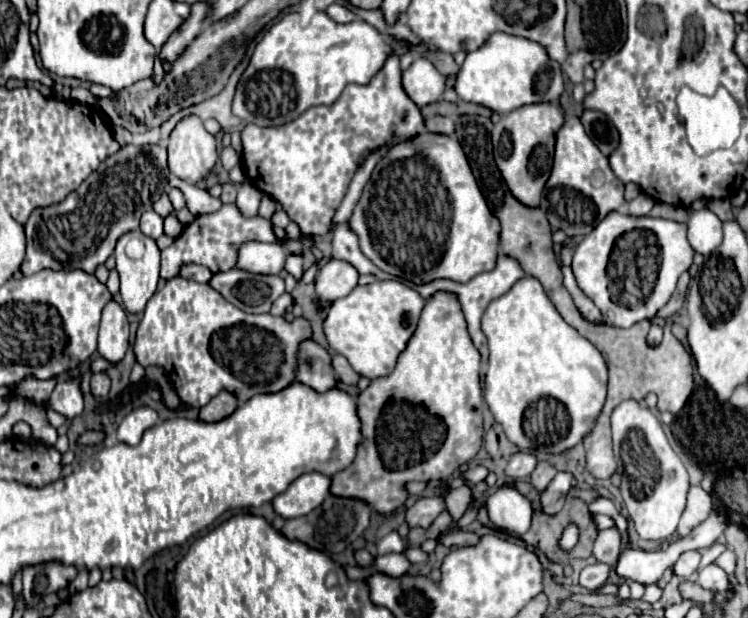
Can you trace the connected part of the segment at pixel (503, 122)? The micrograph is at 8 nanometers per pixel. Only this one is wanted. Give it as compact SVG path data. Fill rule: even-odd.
M536 103L536 105L522 105L512 113L500 117L500 121L492 129L492 147L494 147L494 161L506 179L512 195L528 207L538 207L542 189L548 181L552 157L554 157L554 143L556 143L556 129L564 125L562 107L556 103Z

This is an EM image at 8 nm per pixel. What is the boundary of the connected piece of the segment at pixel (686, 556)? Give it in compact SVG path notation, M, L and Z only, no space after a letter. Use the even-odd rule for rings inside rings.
M686 551L678 557L676 565L672 565L672 571L684 579L688 579L696 569L698 569L698 563L700 563L700 553L698 551Z

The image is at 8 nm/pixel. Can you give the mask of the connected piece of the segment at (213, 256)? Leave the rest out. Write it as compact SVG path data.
M222 205L222 209L216 213L196 217L196 221L184 227L184 231L174 239L174 243L162 251L160 277L162 279L176 277L180 267L186 263L200 263L208 267L212 273L228 271L236 265L236 249L244 241L270 241L284 246L284 242L280 242L272 231L272 223L268 219L262 217L246 219L236 205Z

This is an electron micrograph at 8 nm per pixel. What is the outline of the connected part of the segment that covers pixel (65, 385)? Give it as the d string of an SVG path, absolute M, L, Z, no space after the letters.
M82 373L60 377L58 385L56 385L56 389L54 389L54 393L48 401L48 407L66 415L68 419L80 415L82 409L84 409L80 383L82 383Z

